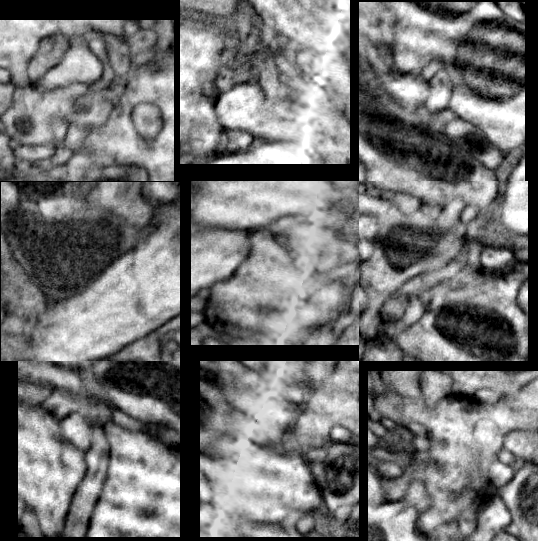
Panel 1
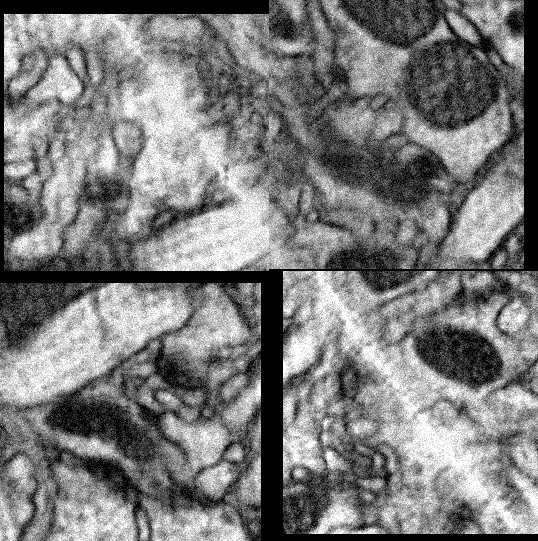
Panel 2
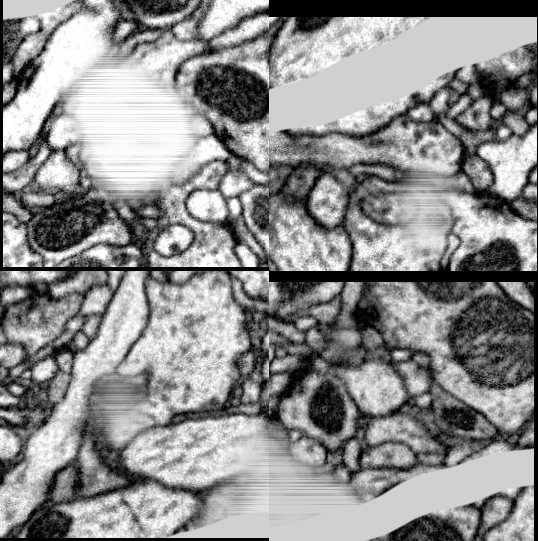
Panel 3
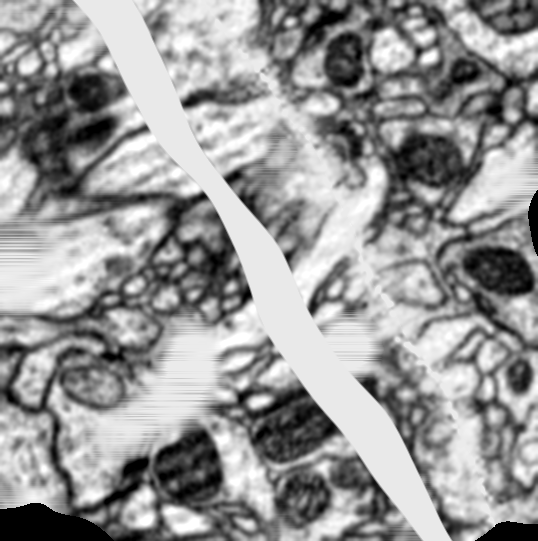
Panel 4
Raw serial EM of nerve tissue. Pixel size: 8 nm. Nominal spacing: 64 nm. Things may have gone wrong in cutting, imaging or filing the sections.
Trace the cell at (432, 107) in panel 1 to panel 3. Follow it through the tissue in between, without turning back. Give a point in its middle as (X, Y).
(418, 379)

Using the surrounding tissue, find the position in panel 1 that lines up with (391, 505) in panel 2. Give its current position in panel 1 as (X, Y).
(418, 480)

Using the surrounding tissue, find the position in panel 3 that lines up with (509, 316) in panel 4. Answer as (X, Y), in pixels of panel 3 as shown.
(245, 143)

